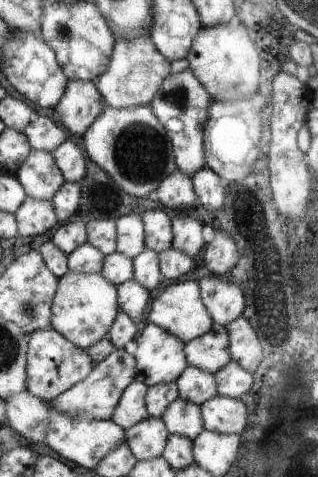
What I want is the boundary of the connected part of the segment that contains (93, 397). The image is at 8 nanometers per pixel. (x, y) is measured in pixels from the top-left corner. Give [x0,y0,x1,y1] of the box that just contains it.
[51,349,138,421]

